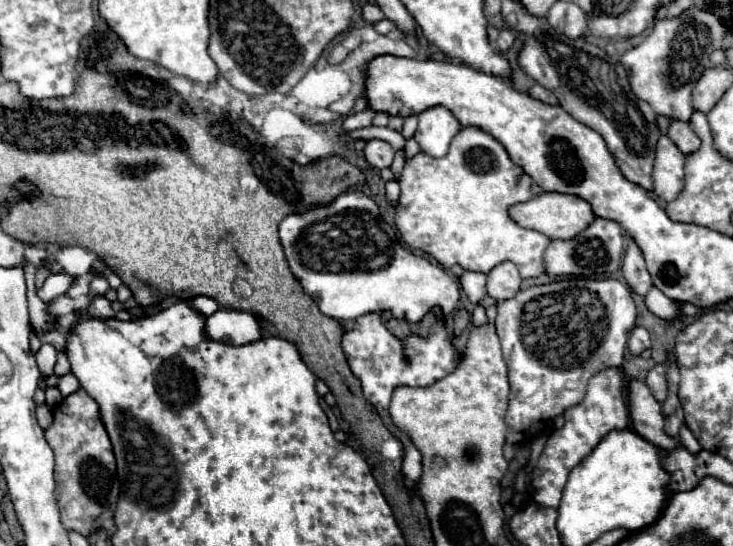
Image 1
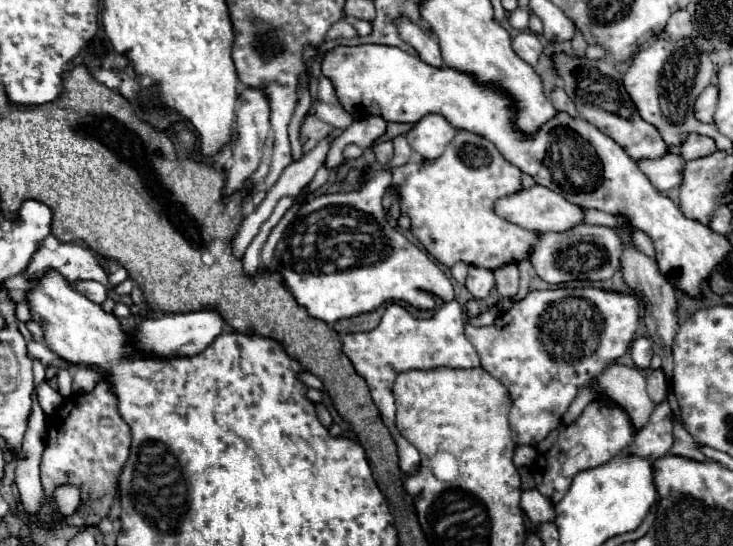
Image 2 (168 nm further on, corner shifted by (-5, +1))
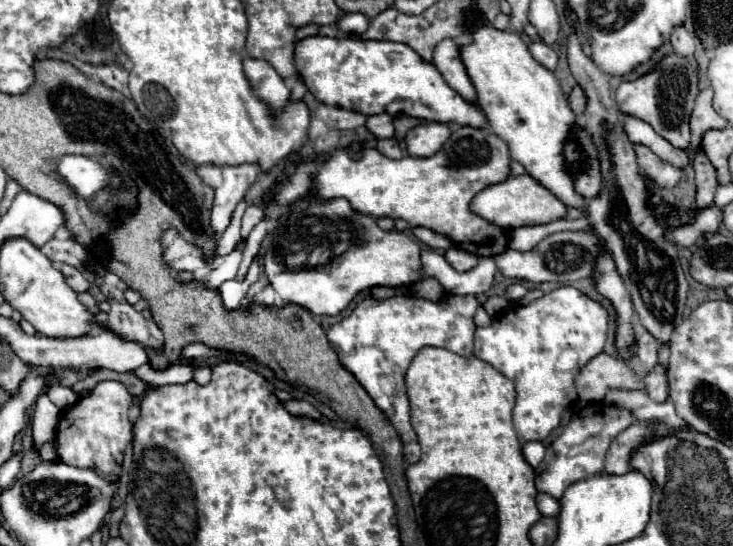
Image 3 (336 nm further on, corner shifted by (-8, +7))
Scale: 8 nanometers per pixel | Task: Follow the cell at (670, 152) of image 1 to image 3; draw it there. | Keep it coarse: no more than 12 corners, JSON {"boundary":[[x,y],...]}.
{"boundary":[[635,146],[639,168],[659,188],[673,188],[681,170]]}

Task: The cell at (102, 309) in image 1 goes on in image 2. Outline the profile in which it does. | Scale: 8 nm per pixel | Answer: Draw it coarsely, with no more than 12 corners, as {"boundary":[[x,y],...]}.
{"boundary":[[92,280],[74,282],[74,288],[96,304],[106,300],[106,288]]}

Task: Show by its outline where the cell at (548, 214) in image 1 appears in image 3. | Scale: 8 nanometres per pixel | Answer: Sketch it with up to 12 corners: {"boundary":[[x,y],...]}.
{"boundary":[[529,174],[481,190],[471,210],[509,230],[567,206]]}

